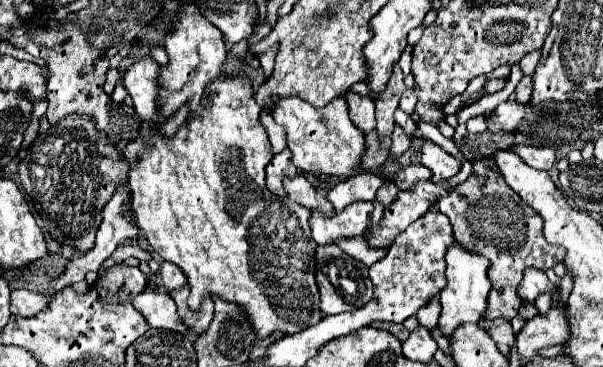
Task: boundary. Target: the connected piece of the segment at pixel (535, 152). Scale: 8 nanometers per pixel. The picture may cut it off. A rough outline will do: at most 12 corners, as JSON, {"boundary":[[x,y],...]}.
{"boundary":[[513,145],[529,167],[549,171],[555,151],[533,145]]}

